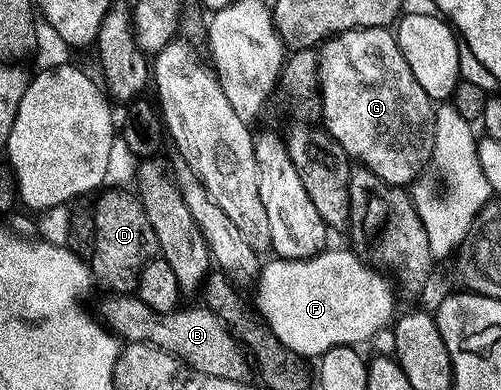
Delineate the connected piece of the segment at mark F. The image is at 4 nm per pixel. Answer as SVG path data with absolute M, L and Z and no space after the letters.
M324 249L312 259L272 258L272 263L262 264L254 284L255 303L260 311L258 314L265 320L266 327L277 336L281 345L304 357L323 356L335 346L360 345L359 343L365 342L366 339L373 338L387 322L388 326L397 315L396 288L382 270L368 265L362 258L359 260L351 251L331 250Z

